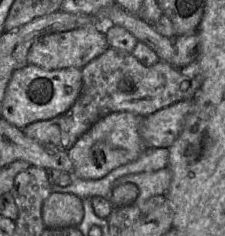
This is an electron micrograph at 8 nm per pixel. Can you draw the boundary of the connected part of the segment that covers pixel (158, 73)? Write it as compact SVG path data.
M109 47L103 54L89 62L81 70L82 87L74 104L65 113L55 118L33 122L24 127L22 131L27 137L43 145L52 144L67 152L84 133L108 114L132 112L141 117L147 116L185 100L185 93L190 86L190 80L170 63L160 60L152 66L145 66L131 53L112 47Z

